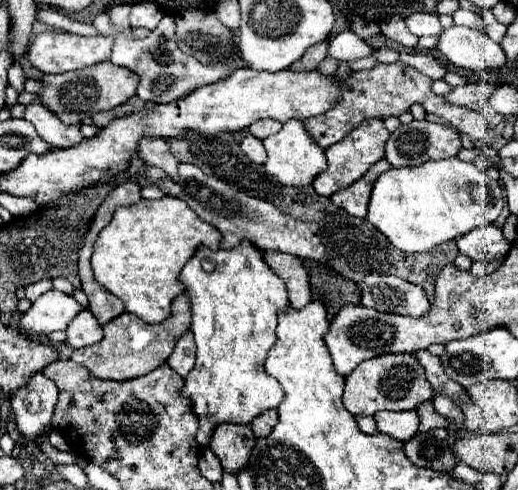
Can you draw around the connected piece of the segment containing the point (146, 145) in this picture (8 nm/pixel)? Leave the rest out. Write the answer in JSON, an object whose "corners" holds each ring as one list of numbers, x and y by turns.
{"corners":[[141,140,139,154,147,162,147,166,159,166,171,176,171,180,177,180,177,168,181,162,169,152,169,144,165,140]]}

